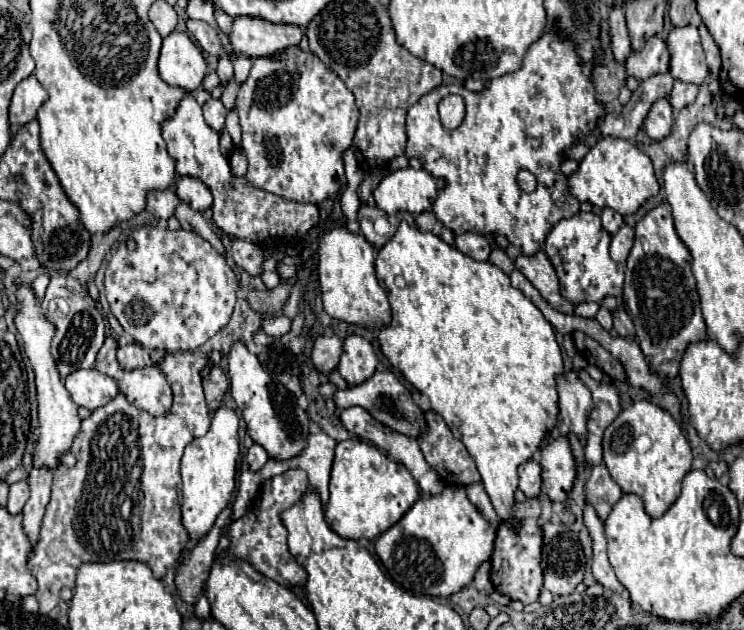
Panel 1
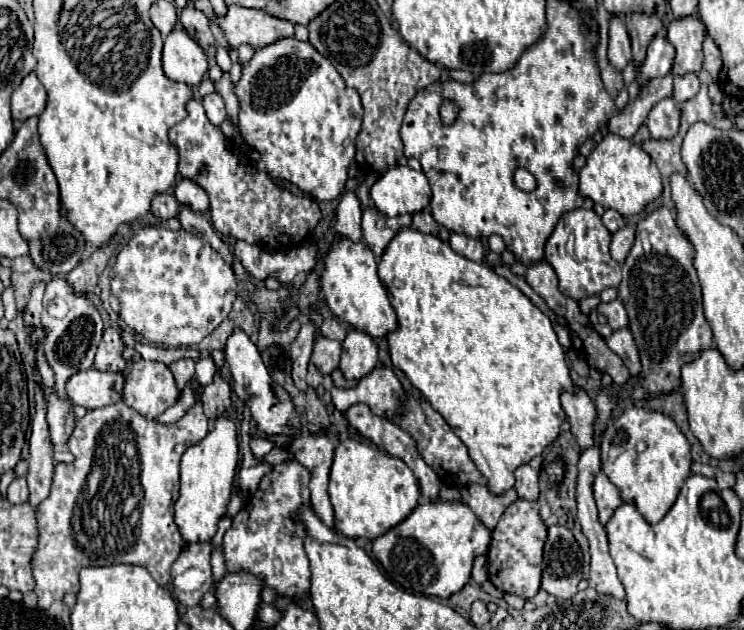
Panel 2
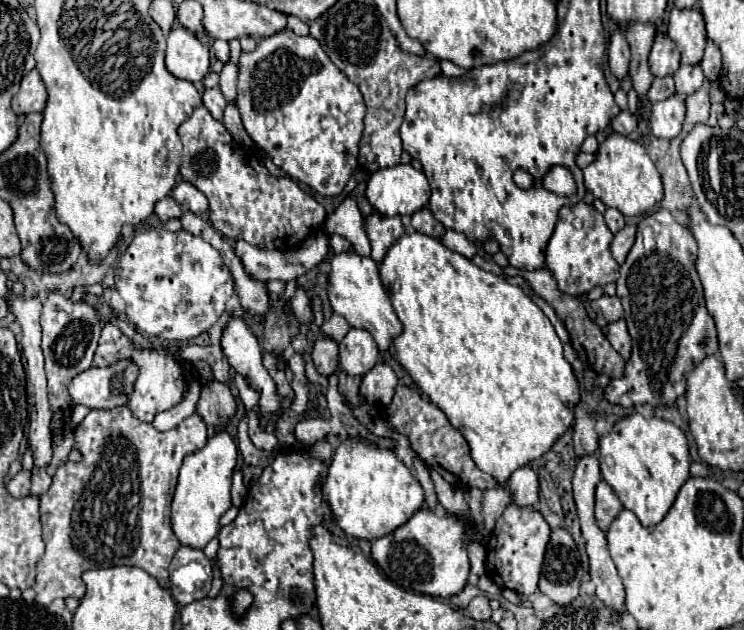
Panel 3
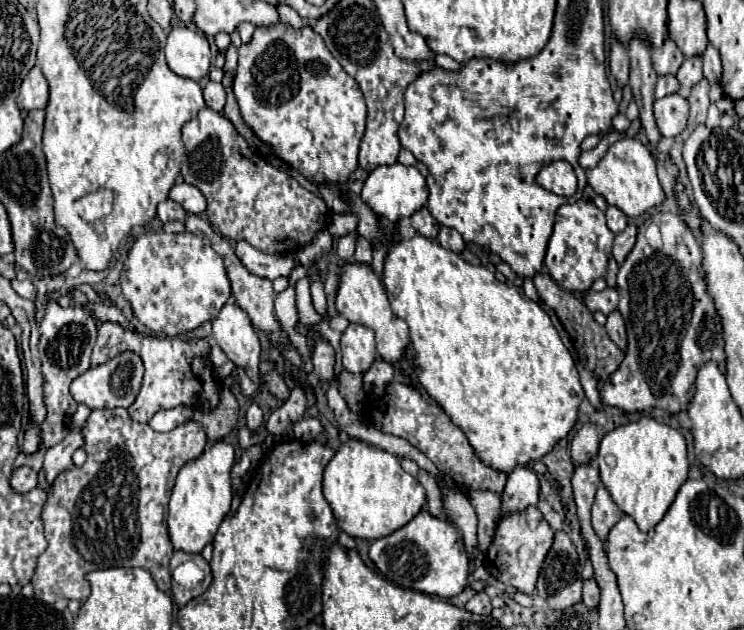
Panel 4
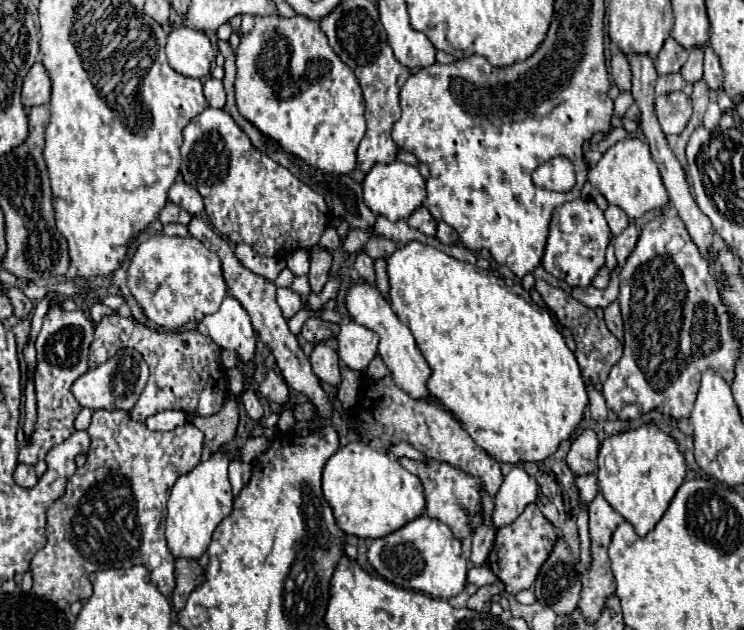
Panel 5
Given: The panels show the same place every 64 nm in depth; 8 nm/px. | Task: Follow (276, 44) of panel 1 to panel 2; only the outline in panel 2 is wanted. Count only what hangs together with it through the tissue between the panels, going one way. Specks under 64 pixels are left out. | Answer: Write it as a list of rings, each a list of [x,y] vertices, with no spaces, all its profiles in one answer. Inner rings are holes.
[[[232,4],[228,6],[224,16],[214,14],[214,20],[224,32],[226,42],[234,48],[238,48],[240,44],[262,48],[264,44],[272,44],[272,40],[280,40],[280,36],[294,36],[292,22],[270,16],[266,10],[258,8]]]

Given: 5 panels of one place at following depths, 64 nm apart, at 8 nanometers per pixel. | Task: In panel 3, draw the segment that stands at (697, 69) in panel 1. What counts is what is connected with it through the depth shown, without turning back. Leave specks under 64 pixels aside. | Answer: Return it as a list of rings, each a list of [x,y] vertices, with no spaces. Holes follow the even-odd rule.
[[[672,8],[668,36],[680,48],[682,64],[698,64],[706,46],[704,18],[698,8]]]

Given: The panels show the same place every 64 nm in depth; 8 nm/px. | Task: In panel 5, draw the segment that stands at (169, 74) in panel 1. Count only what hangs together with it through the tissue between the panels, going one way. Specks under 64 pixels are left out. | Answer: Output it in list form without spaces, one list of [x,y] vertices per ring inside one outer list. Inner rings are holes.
[[[182,26],[170,32],[166,44],[166,56],[170,66],[190,78],[204,78],[210,74],[210,62],[214,56],[210,38],[194,28]]]

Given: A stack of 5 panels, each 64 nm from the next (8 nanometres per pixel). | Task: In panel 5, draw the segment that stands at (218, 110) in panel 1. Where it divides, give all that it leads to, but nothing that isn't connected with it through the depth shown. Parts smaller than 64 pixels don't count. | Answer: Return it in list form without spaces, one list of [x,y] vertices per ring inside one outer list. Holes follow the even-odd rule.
[[[206,78],[204,82],[204,96],[208,100],[208,104],[212,108],[224,108],[224,102],[226,102],[226,94],[224,94],[224,86],[222,86],[222,80],[216,80],[216,78]]]

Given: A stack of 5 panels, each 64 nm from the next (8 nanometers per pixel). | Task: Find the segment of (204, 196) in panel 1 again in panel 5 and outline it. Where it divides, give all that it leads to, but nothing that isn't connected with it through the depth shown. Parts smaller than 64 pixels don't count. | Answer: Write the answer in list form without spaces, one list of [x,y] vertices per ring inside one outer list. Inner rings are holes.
[[[174,182],[168,190],[168,200],[182,206],[186,212],[190,214],[198,214],[204,210],[204,202],[202,196],[198,194],[196,188],[188,186],[186,182]]]

